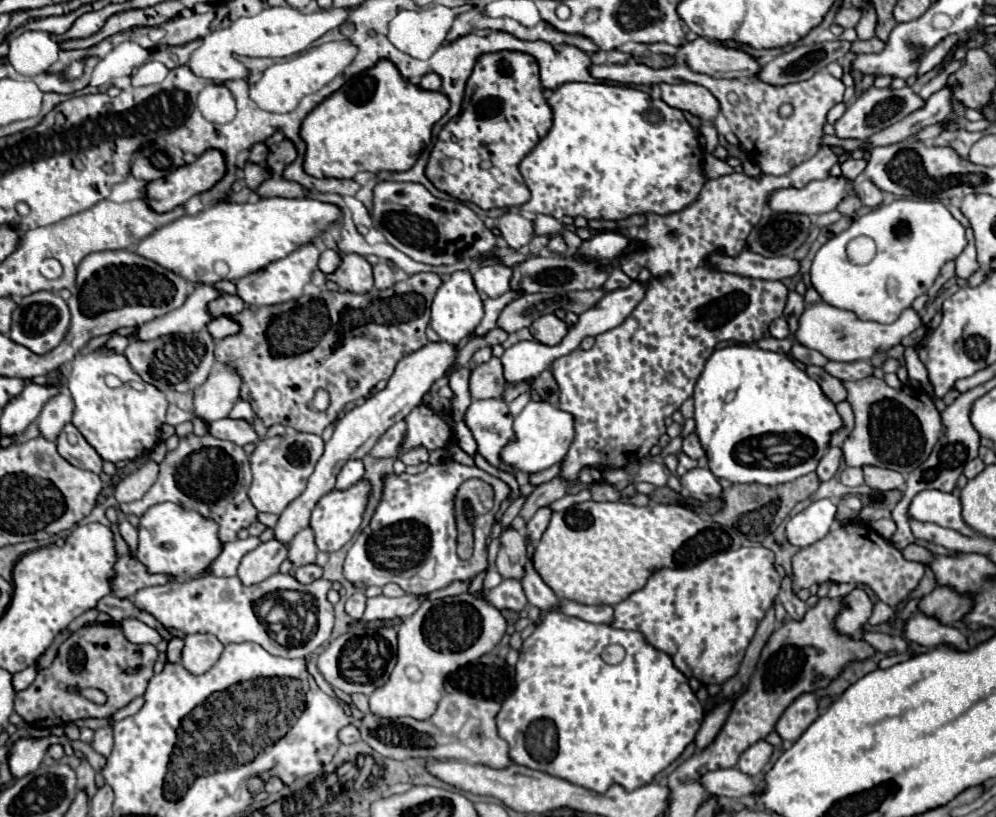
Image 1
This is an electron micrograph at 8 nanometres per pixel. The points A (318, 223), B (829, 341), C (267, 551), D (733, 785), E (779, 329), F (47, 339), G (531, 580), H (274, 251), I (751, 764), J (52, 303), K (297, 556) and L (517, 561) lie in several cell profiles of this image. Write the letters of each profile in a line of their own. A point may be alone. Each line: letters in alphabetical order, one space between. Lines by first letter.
A H
B
C
D
E
F J
G
I
K
L

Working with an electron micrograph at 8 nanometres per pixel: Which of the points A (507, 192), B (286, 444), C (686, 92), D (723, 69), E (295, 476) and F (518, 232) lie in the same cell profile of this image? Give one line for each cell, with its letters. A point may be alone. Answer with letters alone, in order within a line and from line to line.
A
B E
C
D
F

